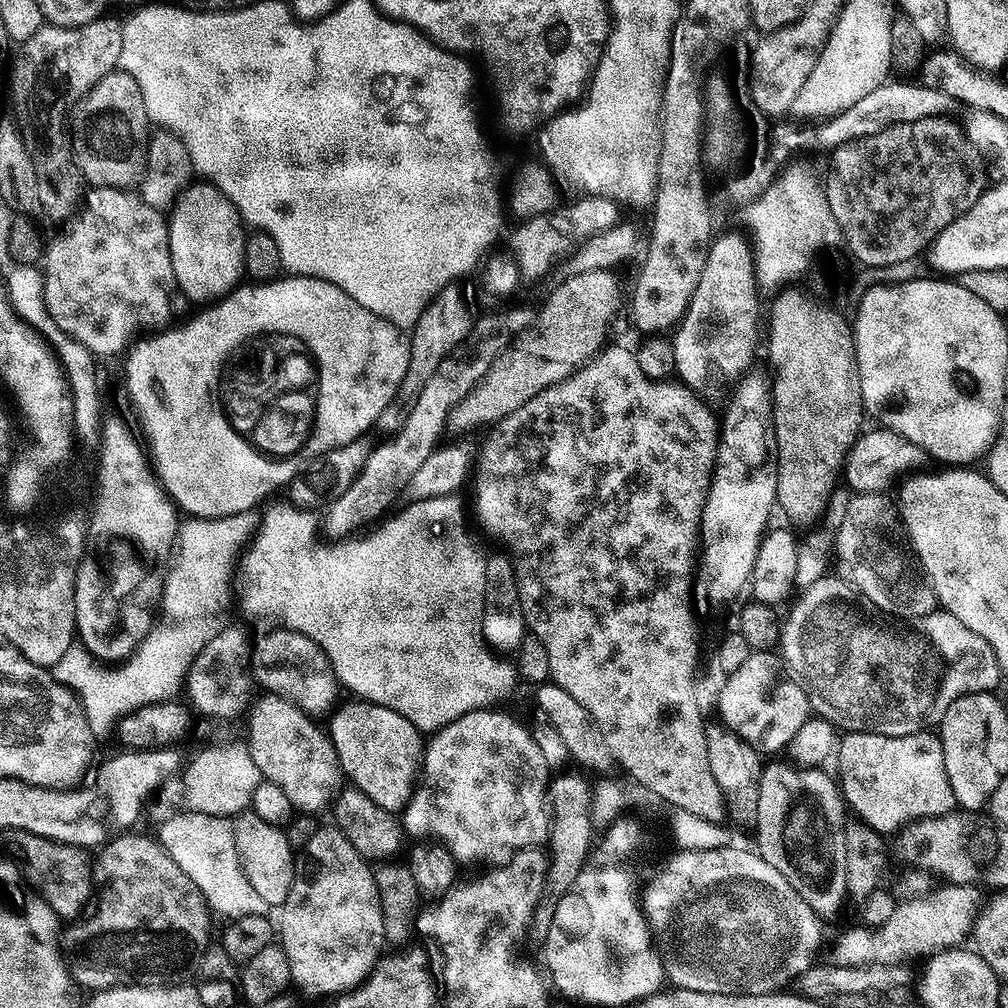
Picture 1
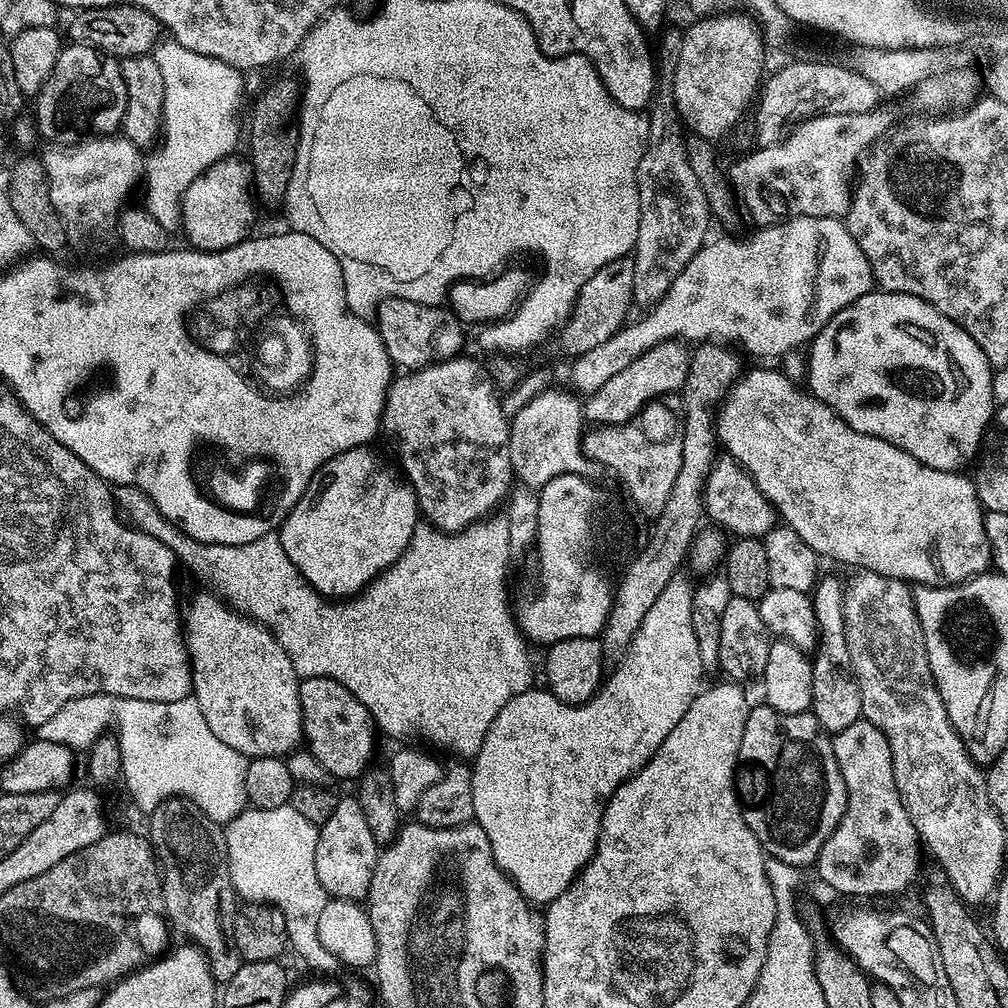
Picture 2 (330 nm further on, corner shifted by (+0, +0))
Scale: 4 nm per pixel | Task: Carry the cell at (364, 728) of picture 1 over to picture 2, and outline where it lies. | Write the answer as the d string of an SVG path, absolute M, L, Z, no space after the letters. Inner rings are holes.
M325 676L303 677L300 682L300 709L303 743L307 751L312 752L337 781L355 781L368 771L373 763L372 751L376 748L378 729L370 710L366 710L366 706L362 706L346 686Z

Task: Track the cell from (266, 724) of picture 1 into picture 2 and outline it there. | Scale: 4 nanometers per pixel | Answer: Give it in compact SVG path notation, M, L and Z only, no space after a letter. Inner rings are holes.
M215 591L196 592L192 596L192 601L188 604L188 609L182 612L182 631L184 633L184 645L188 648L188 661L192 663L192 691L191 695L202 706L202 718L206 718L206 726L214 730L215 736L230 746L230 750L238 750L246 757L254 756L278 756L287 757L289 752L297 751L301 747L304 739L304 727L302 726L302 710L300 709L300 682L301 677L297 676L286 650L274 638L274 634L265 624L259 624L251 616L244 615L243 612L236 611L227 600L221 598Z

